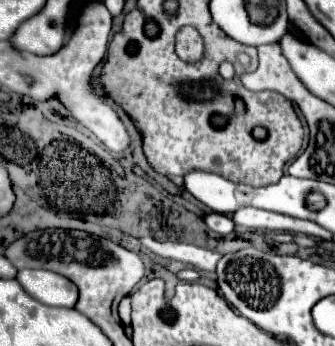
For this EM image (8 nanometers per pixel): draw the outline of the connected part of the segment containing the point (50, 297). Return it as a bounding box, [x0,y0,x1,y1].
[16,269,78,307]

